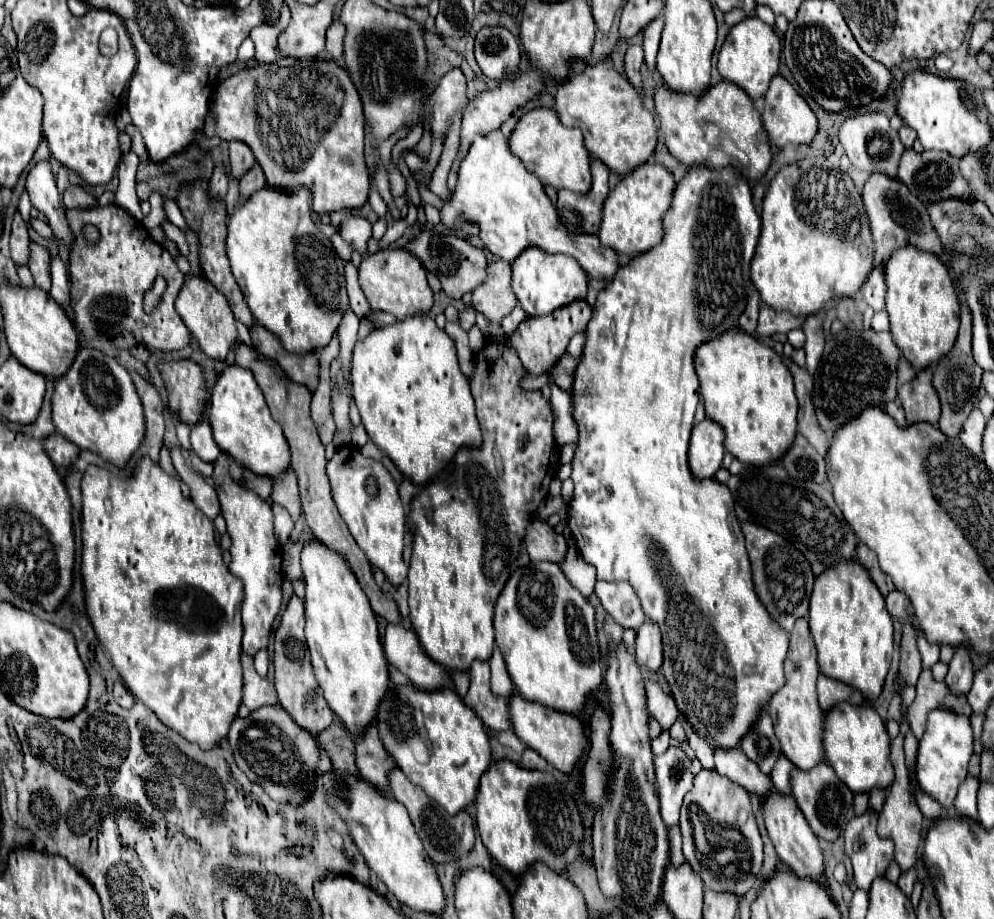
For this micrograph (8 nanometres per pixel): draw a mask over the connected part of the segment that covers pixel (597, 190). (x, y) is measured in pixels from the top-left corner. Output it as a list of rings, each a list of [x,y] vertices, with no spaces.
[[[591,159],[591,189],[585,195],[559,195],[555,209],[561,223],[571,233],[597,235],[601,207],[609,195],[609,169],[599,159]]]

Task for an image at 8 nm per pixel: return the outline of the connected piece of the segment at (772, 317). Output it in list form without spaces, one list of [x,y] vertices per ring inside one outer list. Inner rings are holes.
[[[761,305],[759,311],[759,325],[757,325],[757,337],[773,335],[773,333],[787,333],[791,329],[803,329],[805,317],[793,317],[789,313],[777,313],[769,305]]]

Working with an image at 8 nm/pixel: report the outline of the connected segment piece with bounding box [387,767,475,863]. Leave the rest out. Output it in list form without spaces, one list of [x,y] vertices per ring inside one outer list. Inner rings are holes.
[[[393,767],[387,773],[387,781],[389,781],[389,793],[393,795],[393,799],[397,799],[399,803],[403,803],[407,807],[409,817],[415,825],[415,831],[417,831],[419,839],[423,841],[423,847],[425,847],[425,851],[433,863],[445,863],[445,861],[459,859],[473,849],[473,841],[475,841],[473,821],[465,811],[461,811],[457,815],[449,815],[441,805],[431,801],[423,793],[423,789],[419,789],[411,781],[407,781],[407,777],[403,775],[403,771],[399,767]]]

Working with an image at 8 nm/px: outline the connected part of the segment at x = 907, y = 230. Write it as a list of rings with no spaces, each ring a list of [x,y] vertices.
[[[873,171],[863,185],[863,203],[865,203],[865,211],[869,215],[869,221],[871,221],[871,235],[873,235],[873,245],[875,245],[873,267],[885,267],[885,263],[889,261],[893,251],[897,251],[905,245],[913,245],[923,251],[931,251],[931,253],[939,255],[943,259],[943,263],[947,263],[939,237],[935,237],[935,231],[931,229],[931,221],[927,217],[925,205],[909,191],[909,187],[903,181],[889,177],[885,173]]]

